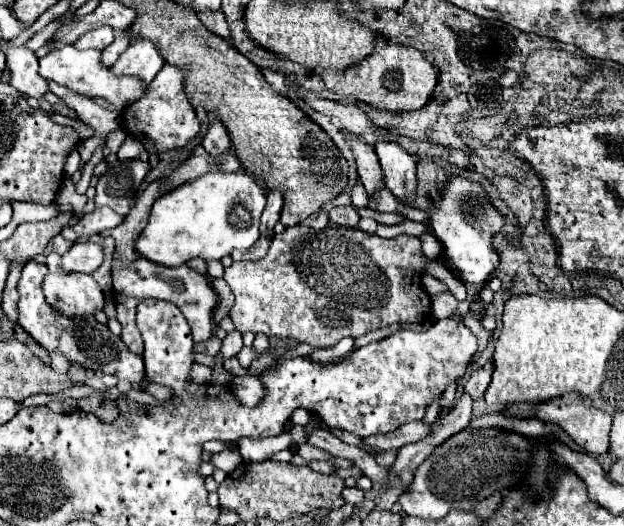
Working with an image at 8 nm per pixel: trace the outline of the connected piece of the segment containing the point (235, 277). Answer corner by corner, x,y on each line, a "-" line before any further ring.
297,224
287,228
283,234
273,236
263,260
233,262
225,268
223,278
235,294
235,304
229,316
239,332
277,336
283,340
289,338
315,348
327,348
345,336
359,338
395,322
425,322
431,312
431,298
421,284
427,264
421,242
415,236
401,234
387,240
351,228
327,226
315,232
309,226

